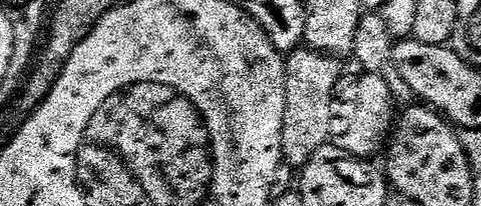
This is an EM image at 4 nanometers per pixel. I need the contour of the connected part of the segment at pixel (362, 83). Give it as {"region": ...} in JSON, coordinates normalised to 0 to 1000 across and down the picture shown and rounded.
{"region":[[[748,354],[709,408],[684,495],[682,641],[692,704],[732,762],[769,772],[796,718],[815,626],[817,476],[792,359]]]}

